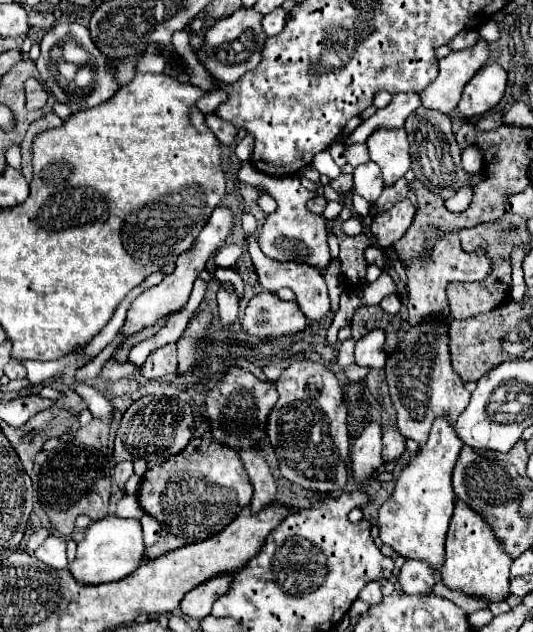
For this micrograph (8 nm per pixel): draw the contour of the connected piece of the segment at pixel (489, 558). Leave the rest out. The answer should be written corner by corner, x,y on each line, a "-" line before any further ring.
455,500
455,514
447,532
447,560
443,564
441,580
451,590
463,590
471,596
487,596
491,602
505,600
509,596
509,568
513,558
503,550
503,544
495,538
487,520
471,510
463,500

